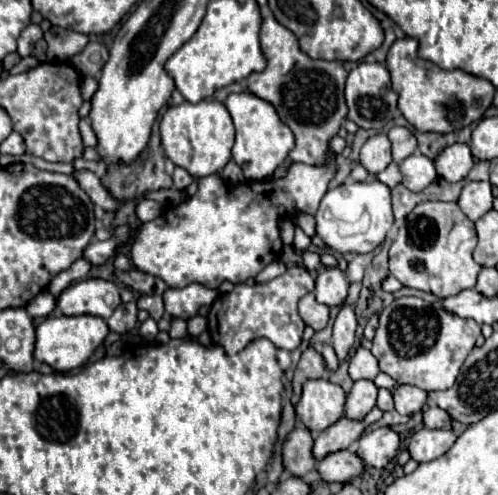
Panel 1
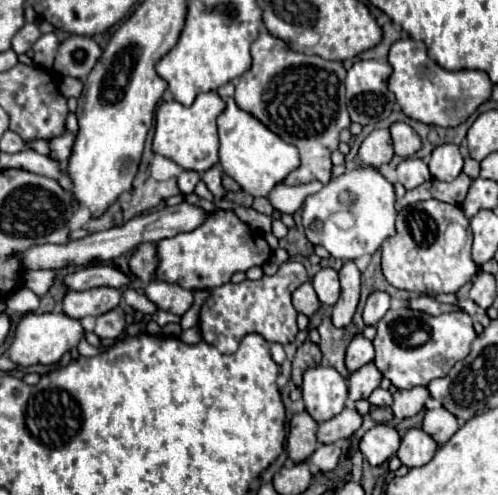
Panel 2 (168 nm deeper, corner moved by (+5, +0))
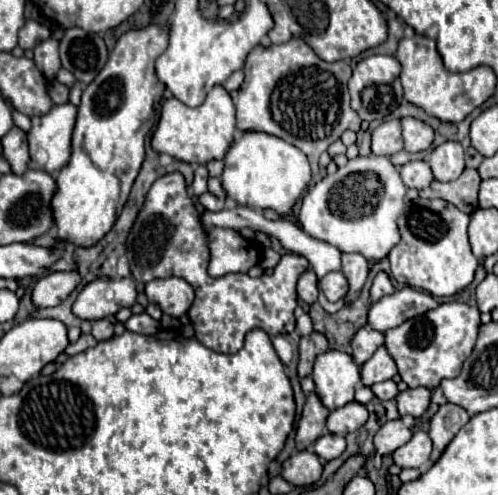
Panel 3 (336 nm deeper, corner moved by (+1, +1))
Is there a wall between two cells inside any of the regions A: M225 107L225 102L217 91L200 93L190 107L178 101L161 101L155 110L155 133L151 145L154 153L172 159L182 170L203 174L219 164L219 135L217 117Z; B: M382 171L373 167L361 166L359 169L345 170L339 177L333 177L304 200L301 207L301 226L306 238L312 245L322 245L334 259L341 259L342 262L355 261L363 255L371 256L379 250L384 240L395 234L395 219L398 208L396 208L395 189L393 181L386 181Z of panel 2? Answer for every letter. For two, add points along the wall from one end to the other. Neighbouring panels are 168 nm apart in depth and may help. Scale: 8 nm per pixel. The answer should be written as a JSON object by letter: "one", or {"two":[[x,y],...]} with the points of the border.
{"A":"one","B":"one"}

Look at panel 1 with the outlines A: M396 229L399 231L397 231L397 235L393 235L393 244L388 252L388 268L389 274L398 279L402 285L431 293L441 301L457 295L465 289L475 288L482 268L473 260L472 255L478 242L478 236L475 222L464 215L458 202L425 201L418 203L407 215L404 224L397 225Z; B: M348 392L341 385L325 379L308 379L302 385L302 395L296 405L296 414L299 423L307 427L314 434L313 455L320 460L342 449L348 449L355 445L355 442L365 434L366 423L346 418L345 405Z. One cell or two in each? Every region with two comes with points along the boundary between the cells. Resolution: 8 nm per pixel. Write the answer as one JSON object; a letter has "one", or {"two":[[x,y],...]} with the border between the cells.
{"A":"one","B":{"two":[[343,416],[328,426],[314,434]]}}

